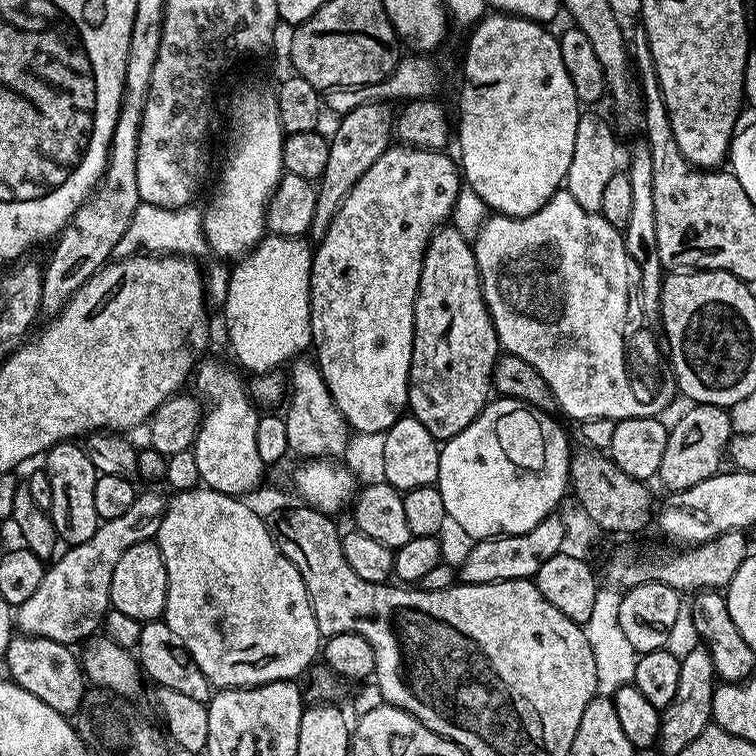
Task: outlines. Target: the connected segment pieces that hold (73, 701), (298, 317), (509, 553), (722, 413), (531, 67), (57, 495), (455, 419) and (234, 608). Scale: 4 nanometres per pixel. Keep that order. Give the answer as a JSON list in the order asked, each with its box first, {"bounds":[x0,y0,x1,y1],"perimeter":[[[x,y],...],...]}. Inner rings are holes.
[{"bounds":[2,634,86,718],"perimeter":[[[21,634],[13,635],[8,648],[2,653],[2,660],[8,669],[7,675],[26,694],[34,694],[41,702],[46,702],[50,710],[58,710],[58,714],[69,718],[75,717],[86,691],[86,679],[81,661],[77,653],[62,642],[51,641],[50,638],[32,637]]]},{"bounds":[205,234,314,374],"perimeter":[[[271,234],[265,235],[264,239],[243,257],[235,265],[236,268],[232,272],[232,277],[226,272],[212,272],[207,273],[205,283],[205,293],[209,303],[222,304],[224,303],[224,324],[228,327],[228,340],[232,343],[232,352],[236,355],[236,360],[242,367],[248,371],[248,374],[263,374],[266,372],[275,372],[281,366],[279,364],[287,365],[289,362],[297,359],[301,354],[307,353],[312,348],[312,258],[314,255],[314,248],[307,239],[298,236],[273,236]]]},{"bounds":[458,515,564,584],"perimeter":[[[559,515],[548,516],[534,530],[517,536],[491,536],[488,540],[475,541],[472,549],[458,564],[458,580],[462,584],[489,584],[507,580],[532,580],[548,558],[560,554],[564,521]]]},{"bounds":[657,404,733,493],"perimeter":[[[696,404],[669,429],[657,477],[669,493],[692,489],[721,469],[728,441],[733,436],[729,411],[713,404]]]},{"bounds":[458,14,582,216],"perimeter":[[[488,14],[483,17],[471,29],[472,37],[464,48],[464,76],[468,81],[460,92],[460,128],[458,124],[458,140],[460,136],[460,156],[458,164],[462,169],[463,179],[467,187],[472,188],[482,198],[493,213],[501,216],[529,216],[546,202],[555,192],[561,191],[562,185],[568,179],[570,170],[570,158],[574,158],[574,134],[578,134],[578,122],[582,115],[580,99],[574,94],[574,82],[570,82],[570,74],[566,74],[566,62],[562,62],[562,50],[560,41],[555,35],[547,32],[543,23],[527,20],[521,16],[510,16],[507,14]]]},{"bounds":[43,442,102,546],"perimeter":[[[61,442],[54,445],[48,449],[43,460],[52,491],[50,515],[59,539],[68,546],[89,541],[102,523],[98,510],[94,510],[94,486],[98,473],[93,462],[85,449],[76,442]]]},{"bounds":[408,226,502,442],"perimeter":[[[441,226],[430,238],[414,302],[408,408],[438,442],[462,434],[489,403],[492,369],[502,349],[480,288],[476,249],[458,229]]]},{"bounds":[154,486,322,690],"perimeter":[[[197,486],[185,492],[175,493],[171,498],[173,500],[167,501],[162,526],[158,526],[158,534],[154,541],[160,548],[168,579],[168,593],[162,619],[165,624],[170,626],[170,630],[174,630],[174,634],[178,634],[178,638],[186,646],[186,650],[192,655],[194,662],[198,662],[198,670],[202,670],[202,674],[206,674],[206,678],[216,690],[252,688],[256,684],[265,684],[266,682],[296,680],[304,671],[307,673],[313,667],[312,659],[315,656],[317,659],[322,652],[322,637],[318,630],[318,622],[314,622],[314,610],[310,606],[310,598],[306,590],[306,582],[302,582],[302,574],[298,574],[294,562],[290,562],[290,558],[286,558],[286,554],[282,554],[282,550],[274,542],[265,517],[259,516],[250,505],[243,504],[245,502],[243,499],[227,496],[213,488]]]}]

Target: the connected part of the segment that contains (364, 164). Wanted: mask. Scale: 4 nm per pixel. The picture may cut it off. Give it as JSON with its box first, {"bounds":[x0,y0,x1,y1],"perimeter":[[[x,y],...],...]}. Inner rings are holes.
{"bounds":[310,103,394,242],"perimeter":[[[387,103],[358,106],[339,117],[338,123],[340,125],[330,132],[326,170],[316,184],[314,222],[310,229],[311,239],[316,242],[326,234],[330,222],[334,222],[334,214],[338,214],[346,194],[350,194],[358,178],[362,178],[362,174],[366,174],[366,170],[370,170],[370,166],[382,158],[394,136],[394,112]]]}

